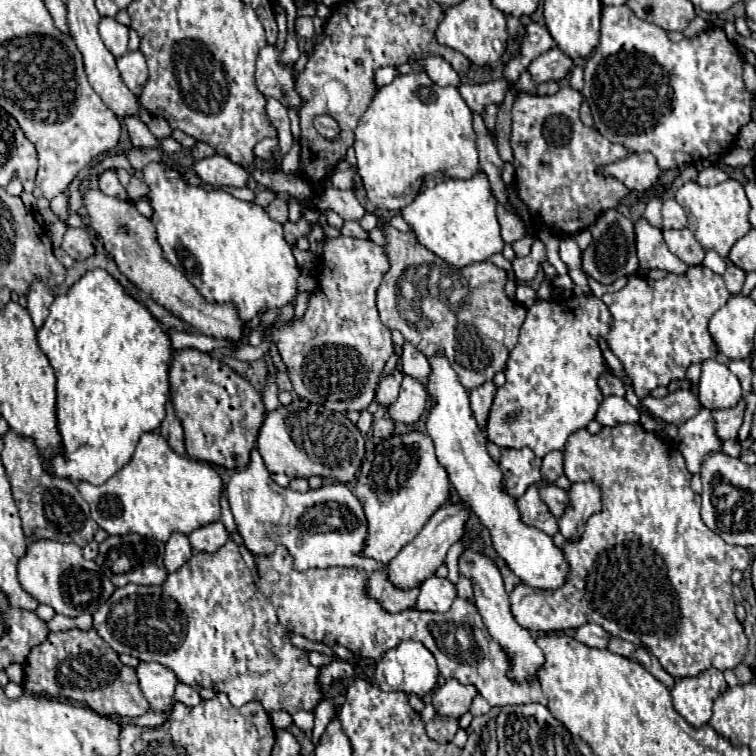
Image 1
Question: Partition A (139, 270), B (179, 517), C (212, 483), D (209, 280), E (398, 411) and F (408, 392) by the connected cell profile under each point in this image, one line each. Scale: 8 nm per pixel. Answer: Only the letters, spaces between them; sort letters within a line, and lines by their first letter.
A
B C
D
E F

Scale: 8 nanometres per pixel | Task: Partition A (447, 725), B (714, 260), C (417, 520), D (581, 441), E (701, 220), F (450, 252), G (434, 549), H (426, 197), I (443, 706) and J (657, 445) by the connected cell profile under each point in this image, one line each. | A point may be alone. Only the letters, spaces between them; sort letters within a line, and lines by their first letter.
A
B
C
D J
E
F H
G
I

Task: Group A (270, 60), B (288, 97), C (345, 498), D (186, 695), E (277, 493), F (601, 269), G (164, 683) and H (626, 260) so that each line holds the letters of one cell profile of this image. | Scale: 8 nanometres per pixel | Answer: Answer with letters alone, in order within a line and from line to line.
A B
C E
D
F H
G

